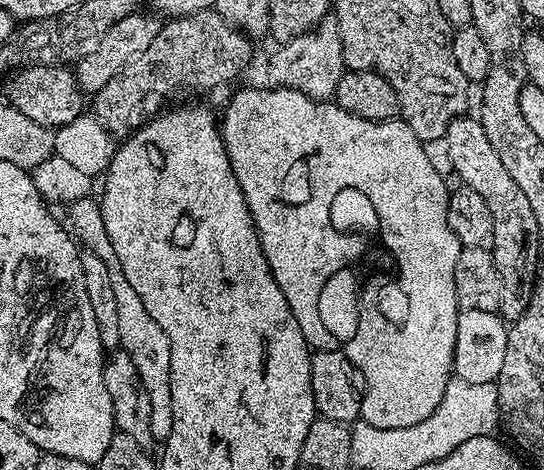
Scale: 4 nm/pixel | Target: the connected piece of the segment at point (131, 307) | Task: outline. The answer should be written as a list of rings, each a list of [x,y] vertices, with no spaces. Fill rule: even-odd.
[[[93,197],[75,200],[68,208],[69,219],[73,222],[72,234],[76,242],[85,251],[95,253],[103,265],[113,274],[113,288],[115,289],[115,301],[119,309],[119,337],[121,338],[120,350],[125,351],[135,361],[135,369],[139,369],[139,381],[147,388],[147,397],[151,397],[151,433],[154,440],[163,441],[171,433],[171,341],[167,341],[167,333],[159,329],[155,317],[147,313],[143,301],[139,301],[139,293],[127,285],[127,277],[123,277],[123,269],[115,257],[115,249],[111,249],[109,235],[101,220],[101,208],[98,200]]]

